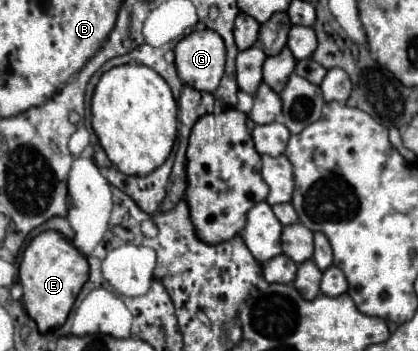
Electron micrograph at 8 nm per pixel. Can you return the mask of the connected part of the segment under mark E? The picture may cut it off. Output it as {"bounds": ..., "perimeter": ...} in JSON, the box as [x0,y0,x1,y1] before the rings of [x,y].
{"bounds":[18,231,88,333],"perimeter":[[[44,231],[32,239],[26,247],[18,271],[20,285],[24,287],[24,309],[36,321],[40,333],[48,333],[54,327],[64,325],[68,313],[88,279],[88,261],[86,257],[58,231]]]}

